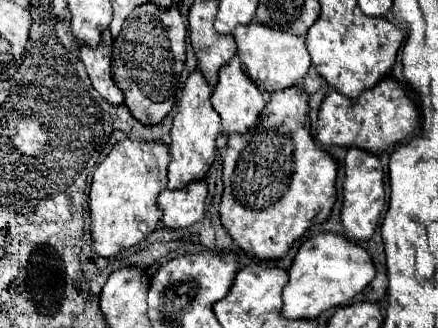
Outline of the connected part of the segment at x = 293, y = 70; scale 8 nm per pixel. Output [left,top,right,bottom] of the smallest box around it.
[234,23,310,93]

